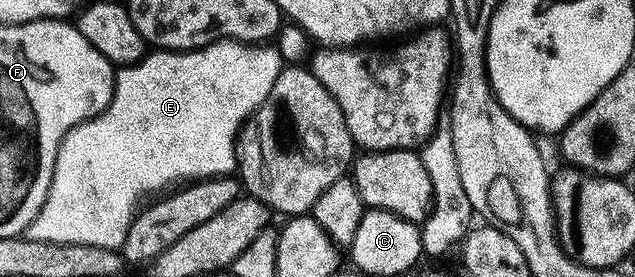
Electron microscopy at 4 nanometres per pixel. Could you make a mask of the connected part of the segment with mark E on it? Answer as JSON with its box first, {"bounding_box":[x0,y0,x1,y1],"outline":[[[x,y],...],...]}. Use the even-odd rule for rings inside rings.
{"bounding_box":[44,40,287,250],"outline":[[[227,40],[219,44],[211,44],[207,48],[201,48],[197,52],[162,52],[160,50],[150,51],[149,55],[145,57],[145,59],[141,60],[135,66],[131,66],[130,68],[122,68],[117,72],[117,89],[115,90],[115,94],[113,95],[113,101],[111,102],[111,106],[104,112],[101,116],[96,116],[94,120],[89,120],[85,124],[79,125],[77,128],[71,129],[68,134],[65,136],[64,142],[61,144],[61,149],[59,150],[59,154],[57,155],[57,161],[54,164],[54,168],[52,170],[52,175],[57,178],[57,196],[48,196],[47,202],[44,204],[44,210],[49,210],[49,208],[55,208],[55,231],[58,243],[60,244],[86,244],[87,246],[95,246],[96,248],[112,248],[114,250],[121,250],[125,247],[125,239],[127,238],[127,234],[129,233],[129,227],[133,224],[135,219],[135,213],[138,211],[137,204],[141,200],[141,196],[149,196],[152,192],[159,192],[163,188],[167,187],[168,184],[173,184],[176,180],[185,180],[181,182],[189,182],[192,180],[205,181],[208,178],[229,178],[234,175],[233,171],[237,168],[237,135],[241,132],[241,127],[245,124],[245,119],[256,117],[257,112],[263,106],[263,102],[267,102],[267,94],[271,94],[271,90],[275,90],[275,82],[279,82],[279,74],[283,69],[287,67],[287,64],[284,60],[281,59],[281,55],[278,52],[278,49],[273,46],[254,46],[251,44],[243,44],[236,40]],[[225,54],[237,54],[237,56],[241,56],[241,58],[245,58],[245,62],[243,64],[239,64],[239,66],[235,66],[233,68],[233,72],[231,72],[231,68],[229,68],[229,60],[227,60],[227,56]]]}

